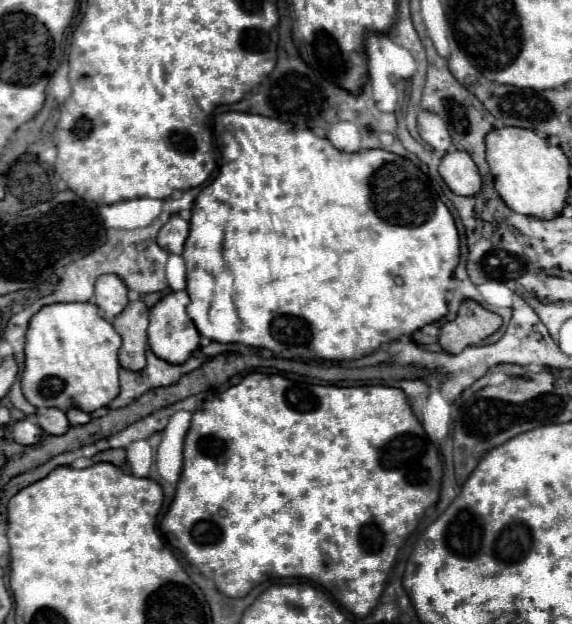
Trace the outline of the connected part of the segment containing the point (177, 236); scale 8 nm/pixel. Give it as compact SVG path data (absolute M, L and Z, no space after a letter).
M178 214L172 216L158 232L158 246L162 246L166 252L182 254L184 242L188 238L188 222L182 220Z

